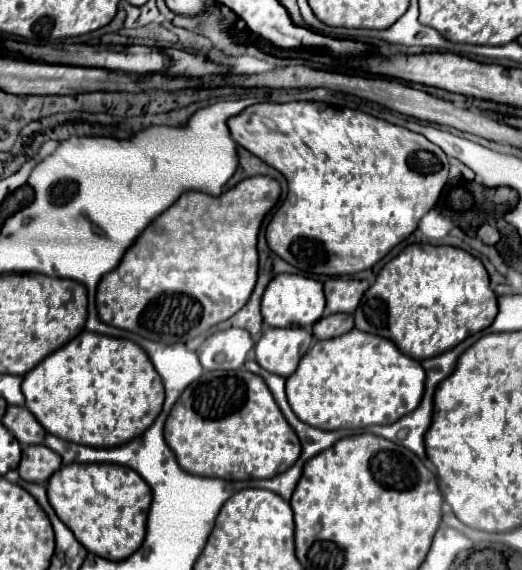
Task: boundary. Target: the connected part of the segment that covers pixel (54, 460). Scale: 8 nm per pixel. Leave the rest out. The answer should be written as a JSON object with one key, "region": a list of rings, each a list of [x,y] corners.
{"region":[[[32,445],[22,449],[18,473],[28,483],[46,483],[62,467],[60,455],[52,453],[46,445]]]}

